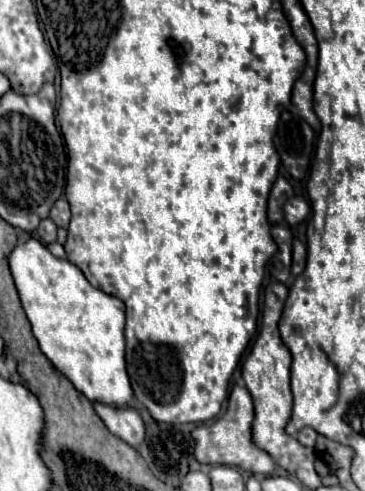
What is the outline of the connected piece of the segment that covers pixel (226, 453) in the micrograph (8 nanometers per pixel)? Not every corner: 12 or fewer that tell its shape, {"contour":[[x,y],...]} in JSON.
{"contour":[[231,389],[227,411],[197,425],[201,463],[269,475],[273,457],[253,443],[253,399]]}

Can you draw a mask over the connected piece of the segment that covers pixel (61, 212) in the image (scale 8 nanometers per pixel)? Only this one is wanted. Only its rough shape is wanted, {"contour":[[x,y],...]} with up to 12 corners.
{"contour":[[57,199],[49,217],[57,227],[69,227],[69,203]]}

